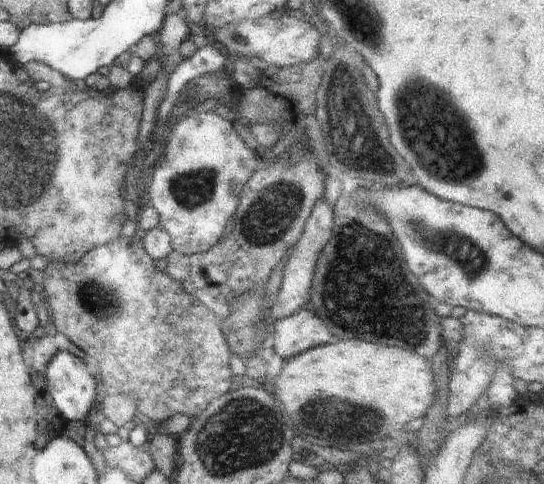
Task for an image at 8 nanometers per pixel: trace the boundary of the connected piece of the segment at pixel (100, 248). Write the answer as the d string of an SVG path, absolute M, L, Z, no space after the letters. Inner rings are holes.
M120 236L116 241L105 243L104 245L97 245L92 247L82 256L82 261L78 265L56 263L49 260L49 273L44 275L44 296L48 311L50 312L51 331L53 333L64 333L70 343L74 343L76 347L82 349L84 353L94 357L102 368L100 376L109 379L113 390L120 390L122 392L134 394L134 405L136 405L137 412L142 413L156 422L159 426L162 425L168 417L180 413L180 415L187 415L192 420L212 403L215 399L220 399L230 387L232 387L232 373L230 373L230 365L228 361L231 359L230 347L223 335L219 319L214 315L211 309L208 309L203 303L198 301L198 298L184 290L184 286L178 280L170 277L165 271L158 271L154 267L155 260L153 260L148 253L146 253L143 241L134 237Z

